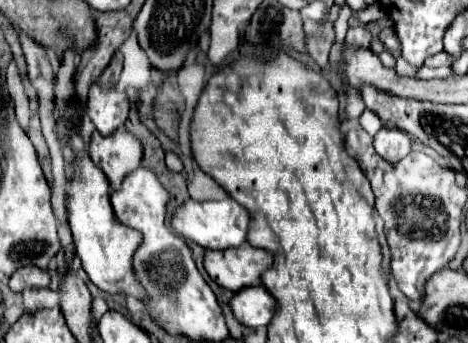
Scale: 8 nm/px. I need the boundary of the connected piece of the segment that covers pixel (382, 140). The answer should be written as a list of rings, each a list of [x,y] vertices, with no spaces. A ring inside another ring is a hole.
[[[383,127],[373,141],[375,151],[389,163],[397,163],[403,157],[409,155],[411,151],[411,139],[407,133],[399,131],[399,129],[387,129]]]

